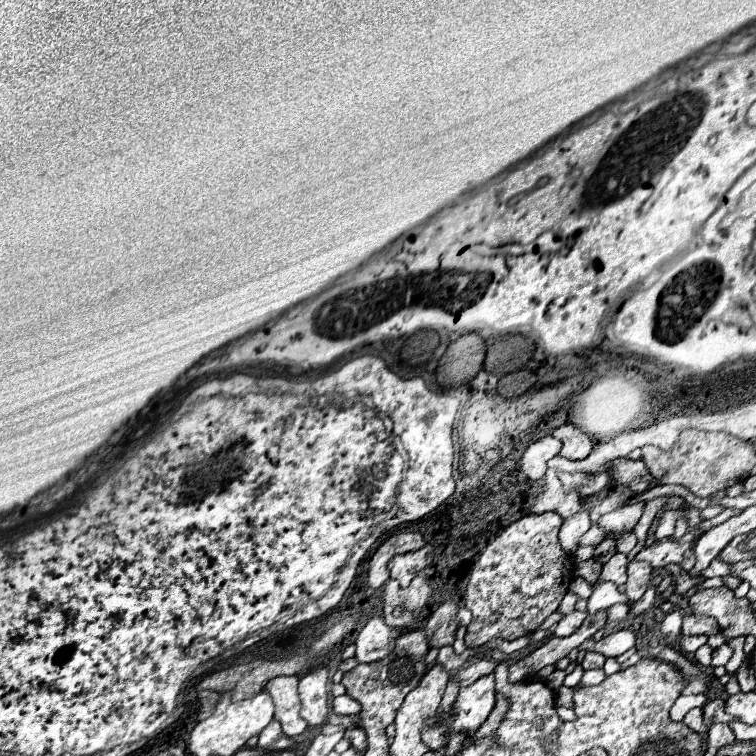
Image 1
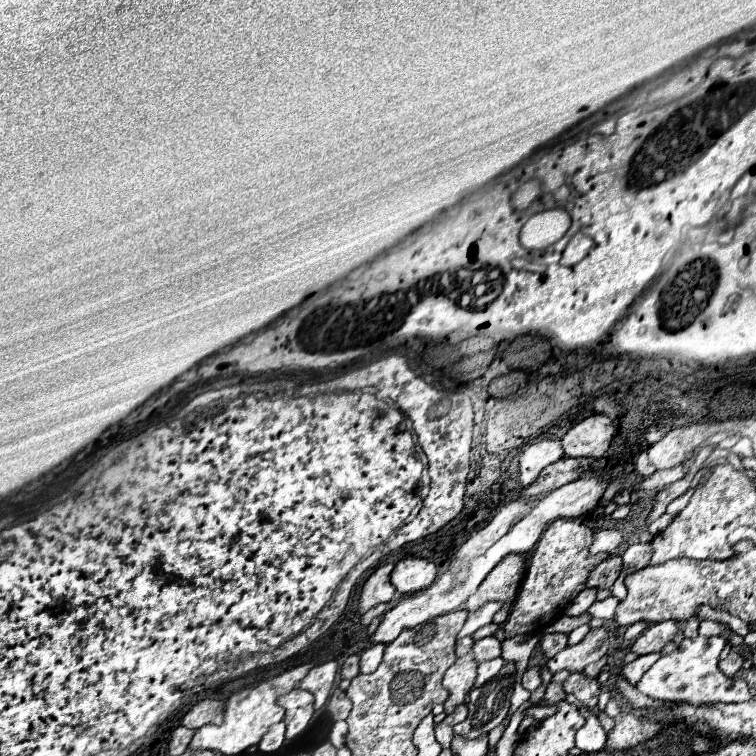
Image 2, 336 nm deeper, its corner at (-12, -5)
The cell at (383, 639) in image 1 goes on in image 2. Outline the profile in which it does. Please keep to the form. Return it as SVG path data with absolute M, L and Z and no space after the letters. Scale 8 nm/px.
M374 644L368 650L364 650L360 656L360 674L376 672L378 664L382 662L382 652L384 652L384 646L380 646L380 644Z

